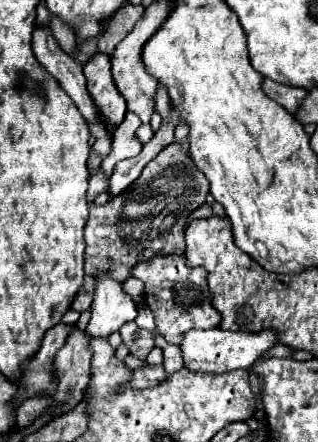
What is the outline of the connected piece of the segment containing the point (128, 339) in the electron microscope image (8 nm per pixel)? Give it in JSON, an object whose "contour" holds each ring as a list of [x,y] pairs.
{"contour":[[[130,322],[130,324],[122,326],[120,334],[122,334],[124,344],[130,348],[130,354],[146,360],[148,352],[154,348],[154,336],[152,336],[152,332],[150,330],[142,330],[134,322]]]}

